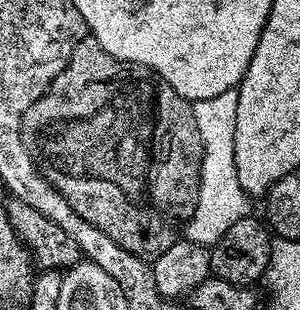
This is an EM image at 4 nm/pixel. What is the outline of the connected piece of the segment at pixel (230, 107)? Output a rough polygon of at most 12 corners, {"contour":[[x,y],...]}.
{"contour":[[238,88],[191,106],[201,131],[199,198],[185,226],[216,245],[252,212],[237,183]]}

